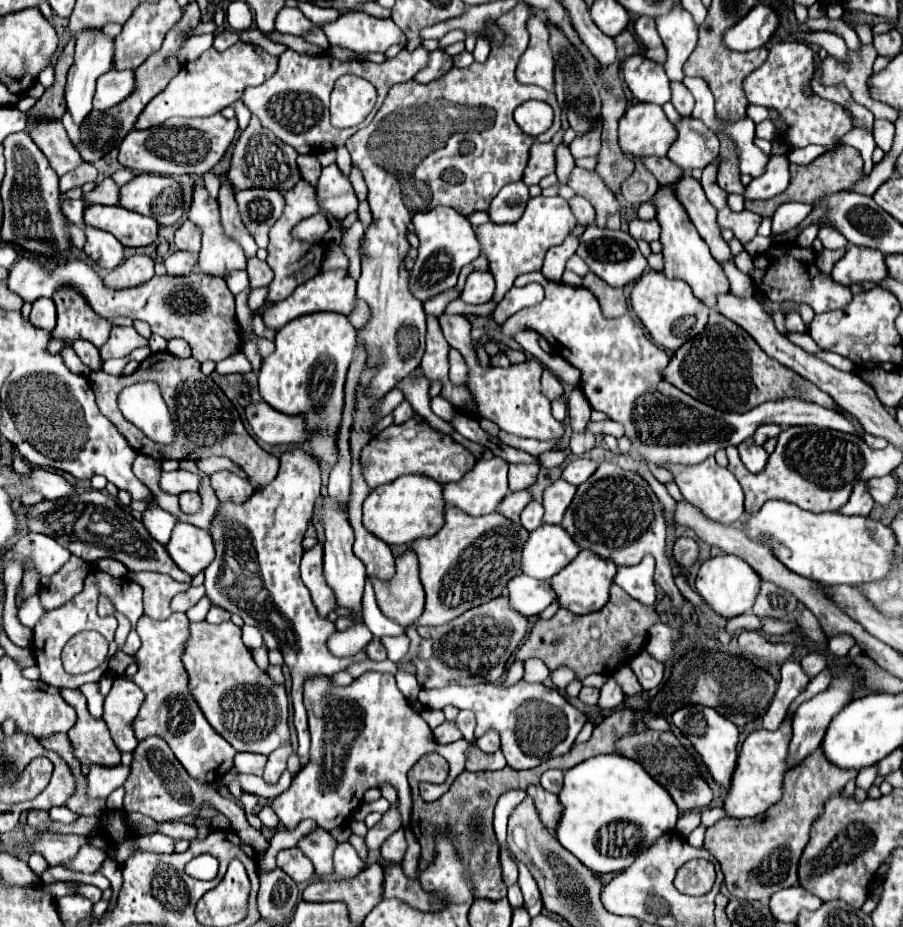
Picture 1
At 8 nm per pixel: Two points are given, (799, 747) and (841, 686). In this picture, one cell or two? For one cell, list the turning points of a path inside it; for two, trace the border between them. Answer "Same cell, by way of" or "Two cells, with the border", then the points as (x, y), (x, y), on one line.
Same cell, by way of (819, 718)

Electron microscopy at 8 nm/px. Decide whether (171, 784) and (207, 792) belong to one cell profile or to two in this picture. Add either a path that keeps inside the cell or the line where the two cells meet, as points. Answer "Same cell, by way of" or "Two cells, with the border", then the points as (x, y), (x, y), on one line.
Same cell, by way of (193, 785)

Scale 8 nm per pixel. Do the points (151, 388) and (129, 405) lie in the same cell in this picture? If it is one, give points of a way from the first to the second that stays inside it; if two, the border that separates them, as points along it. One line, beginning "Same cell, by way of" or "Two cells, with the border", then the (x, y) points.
Same cell, by way of (145, 404)

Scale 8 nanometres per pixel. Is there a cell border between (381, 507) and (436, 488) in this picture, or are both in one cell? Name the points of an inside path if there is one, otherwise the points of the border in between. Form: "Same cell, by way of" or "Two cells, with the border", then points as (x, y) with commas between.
Same cell, by way of (386, 513), (433, 501)

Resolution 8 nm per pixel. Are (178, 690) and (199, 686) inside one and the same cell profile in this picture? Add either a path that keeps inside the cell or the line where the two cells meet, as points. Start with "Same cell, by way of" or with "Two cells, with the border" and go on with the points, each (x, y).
Two cells, with the border (183, 649), (182, 663), (188, 674), (188, 689), (191, 698), (198, 704), (199, 710), (202, 710), (202, 713), (206, 716), (206, 721), (210, 725)

